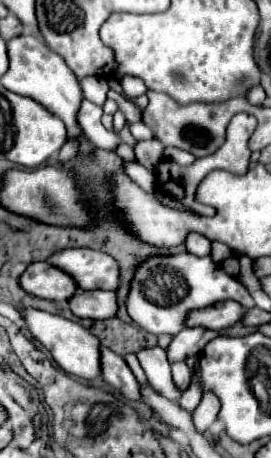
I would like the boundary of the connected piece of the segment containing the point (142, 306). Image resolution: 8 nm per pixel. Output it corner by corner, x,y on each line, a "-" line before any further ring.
193,254
157,256
143,262
135,270
131,292
127,298
127,312
141,328
145,328
155,336
161,336
161,334
177,336
187,326
189,312
197,308
207,308
223,300
241,302
241,306
245,308
255,306
247,288
241,286
237,278
225,274
221,266
215,266
211,256
205,256
205,258
199,258

